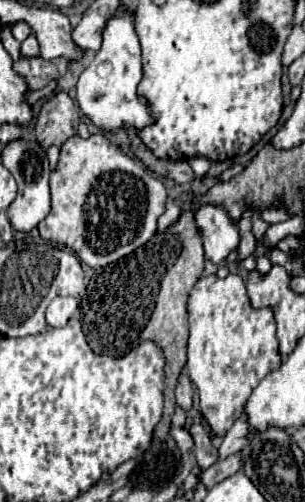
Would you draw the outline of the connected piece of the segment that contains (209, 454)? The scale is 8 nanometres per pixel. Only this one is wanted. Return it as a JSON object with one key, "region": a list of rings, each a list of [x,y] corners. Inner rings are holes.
{"region":[[[193,424],[189,428],[189,432],[191,432],[193,440],[195,440],[193,451],[196,456],[196,465],[200,468],[200,474],[202,474],[209,466],[219,460],[217,450],[211,444],[211,438],[209,438],[209,434],[205,432],[205,428],[201,424]]]}

